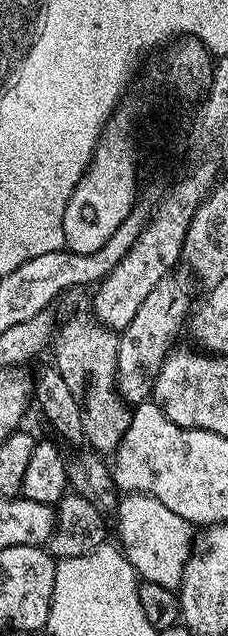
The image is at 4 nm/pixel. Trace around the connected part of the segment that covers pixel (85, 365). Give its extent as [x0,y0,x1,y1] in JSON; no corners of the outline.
[51,312,131,452]

